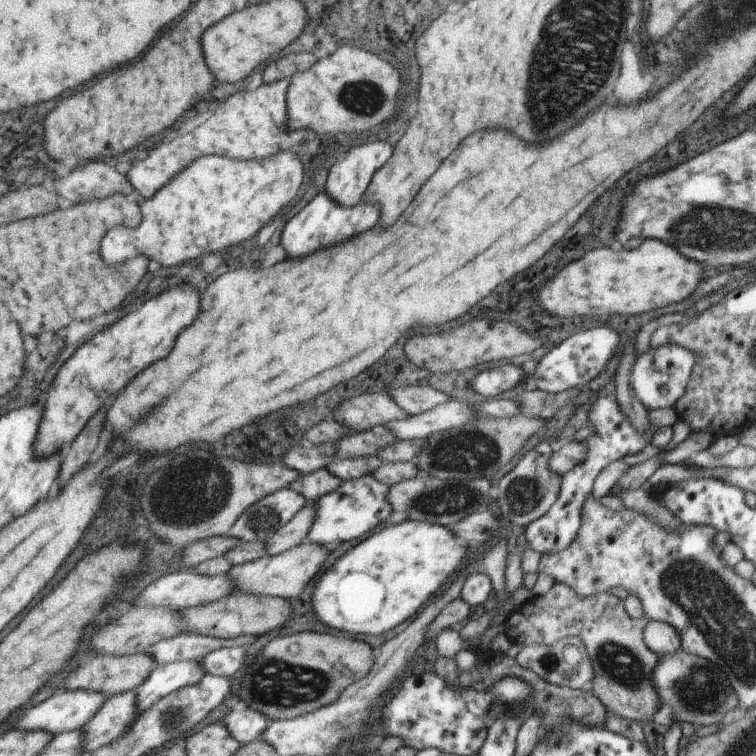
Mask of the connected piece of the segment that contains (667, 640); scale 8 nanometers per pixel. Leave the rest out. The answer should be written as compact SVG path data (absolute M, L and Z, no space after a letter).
M649 620L643 631L643 640L659 656L673 654L681 649L679 633L670 624L661 621Z

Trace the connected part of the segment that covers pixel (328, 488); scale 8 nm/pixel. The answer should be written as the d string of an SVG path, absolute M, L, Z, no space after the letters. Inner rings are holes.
M322 468L306 474L300 473L289 488L302 494L306 500L316 500L316 498L336 490L342 482L343 480L330 474L327 468Z

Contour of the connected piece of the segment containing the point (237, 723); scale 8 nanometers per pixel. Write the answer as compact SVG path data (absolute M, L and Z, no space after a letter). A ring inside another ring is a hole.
M241 705L226 714L221 723L227 727L233 738L246 745L253 741L261 741L262 732L268 728L268 722L270 720L264 714Z

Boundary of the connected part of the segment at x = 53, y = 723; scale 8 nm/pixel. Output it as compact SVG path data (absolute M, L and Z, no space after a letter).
M67 690L50 696L46 702L26 710L22 720L16 724L20 730L44 730L50 734L61 734L78 730L92 720L98 708L107 698L100 692L90 690Z

